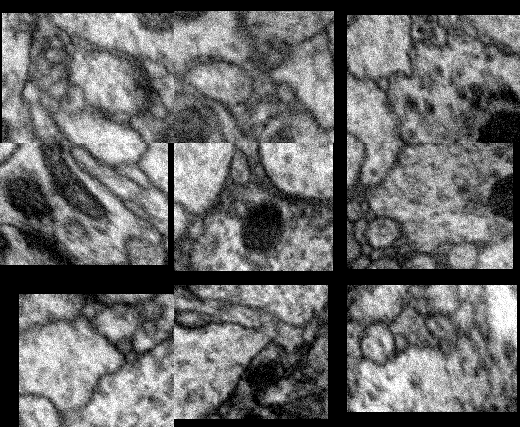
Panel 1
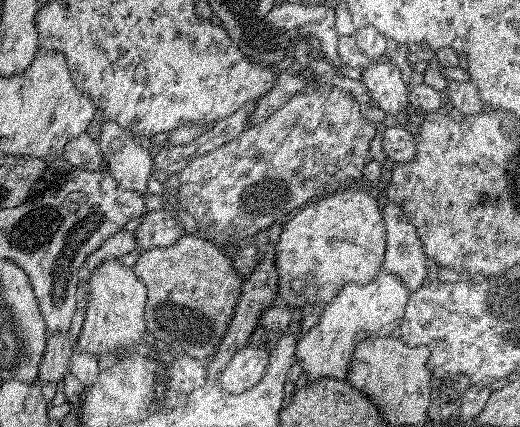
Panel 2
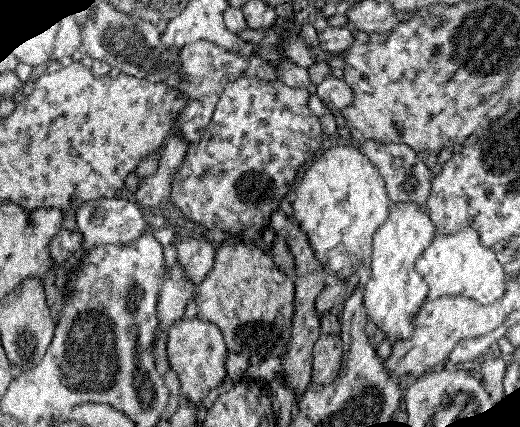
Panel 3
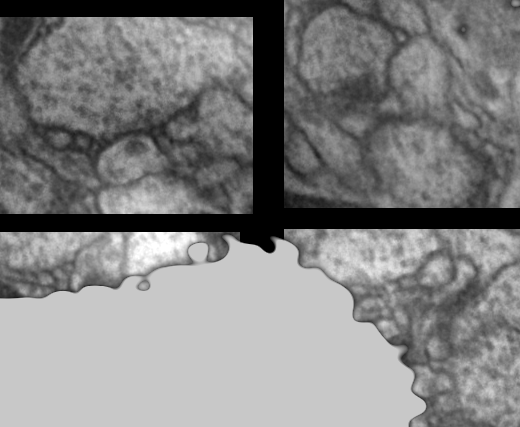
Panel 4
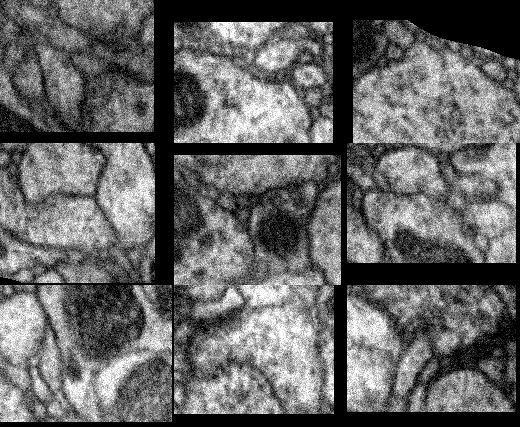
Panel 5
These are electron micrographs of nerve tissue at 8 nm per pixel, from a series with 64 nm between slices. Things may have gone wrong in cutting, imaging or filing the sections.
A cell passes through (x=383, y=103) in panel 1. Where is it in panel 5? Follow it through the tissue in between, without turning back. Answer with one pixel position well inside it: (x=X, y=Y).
(x=130, y=195)

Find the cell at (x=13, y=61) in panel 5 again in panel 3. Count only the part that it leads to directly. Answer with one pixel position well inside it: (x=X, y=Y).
(x=331, y=325)

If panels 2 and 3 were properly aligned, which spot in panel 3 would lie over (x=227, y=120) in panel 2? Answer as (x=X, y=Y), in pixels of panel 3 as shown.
(x=174, y=136)

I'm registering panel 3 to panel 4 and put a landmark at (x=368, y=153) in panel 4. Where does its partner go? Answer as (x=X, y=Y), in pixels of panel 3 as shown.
(x=272, y=398)

